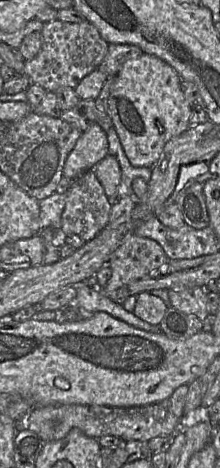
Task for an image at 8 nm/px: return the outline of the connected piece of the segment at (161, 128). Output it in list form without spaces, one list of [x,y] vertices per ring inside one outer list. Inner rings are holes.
[[[146,53],[127,60],[115,76],[109,97],[110,116],[133,166],[152,168],[165,145],[189,128],[191,106],[181,90],[181,80],[171,65]]]

